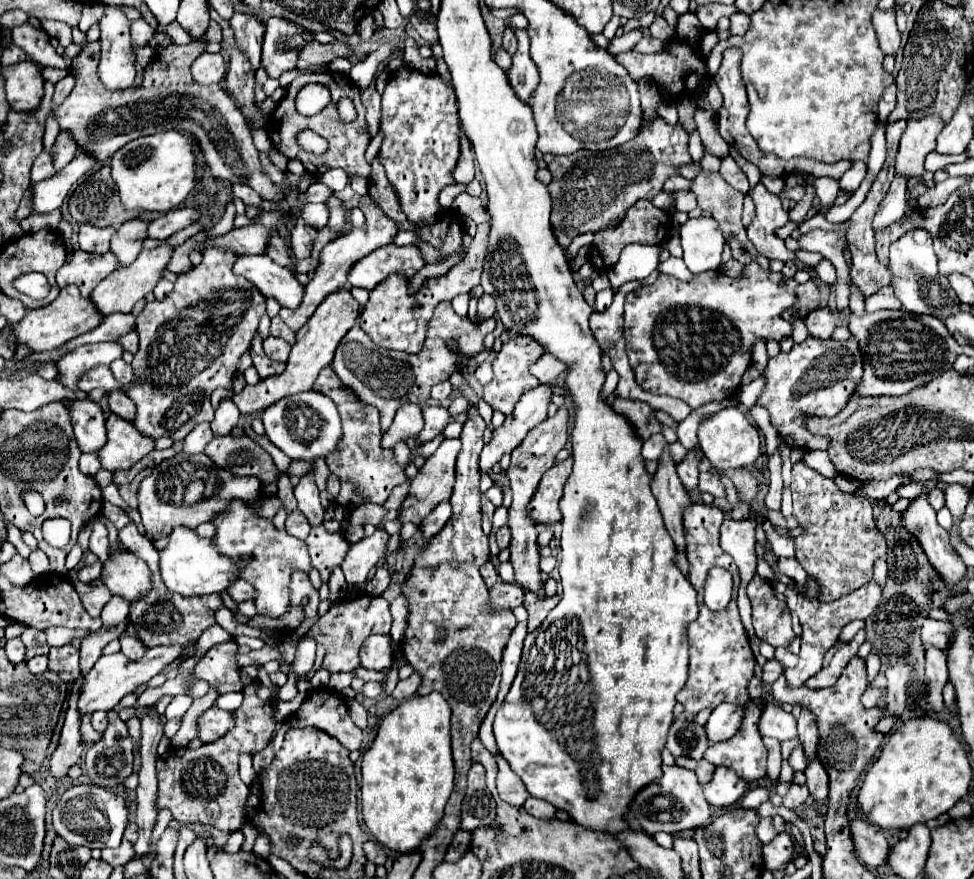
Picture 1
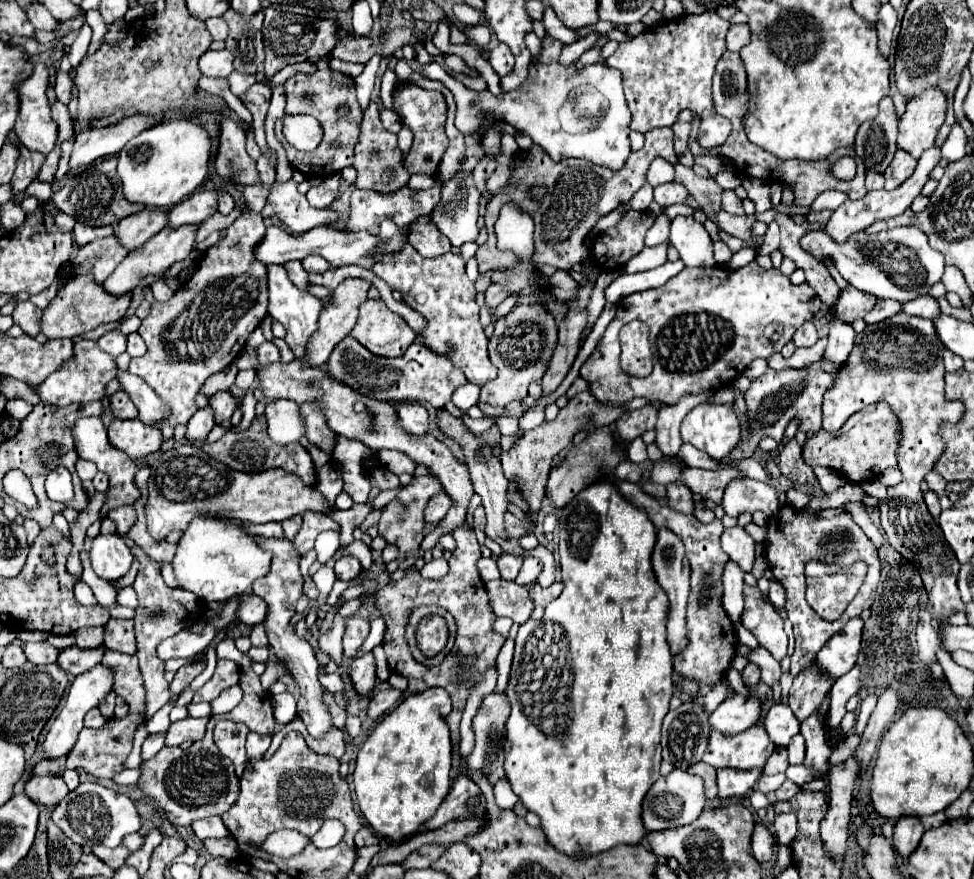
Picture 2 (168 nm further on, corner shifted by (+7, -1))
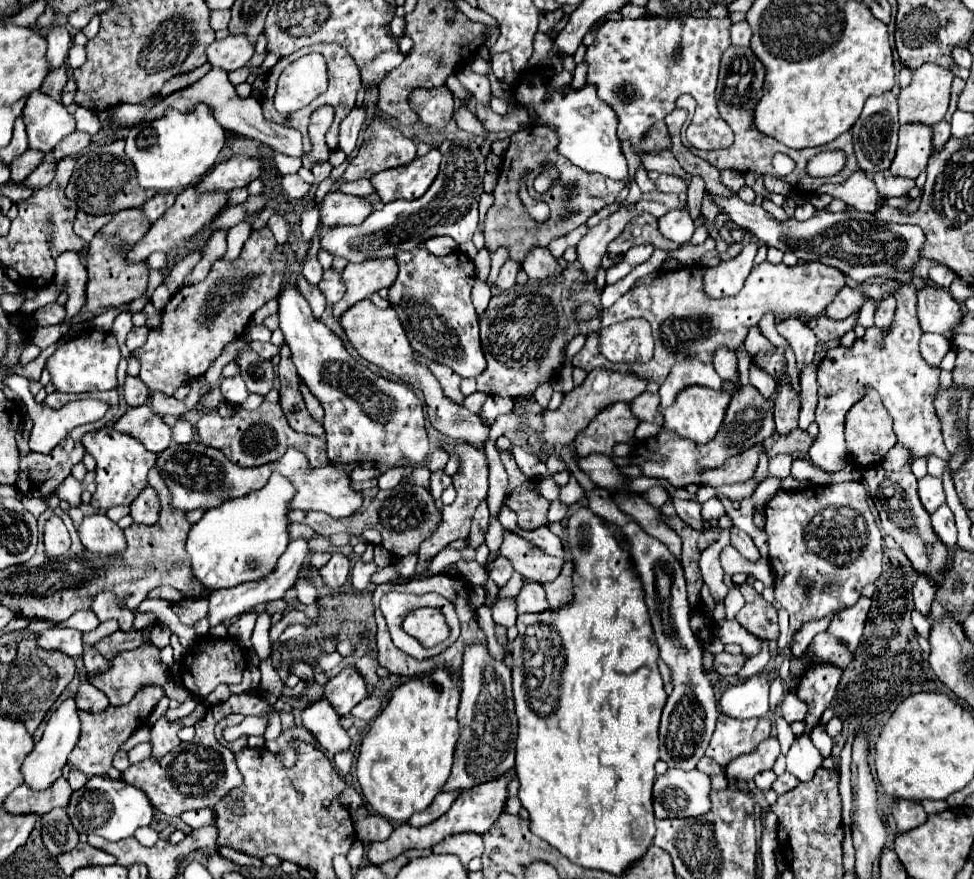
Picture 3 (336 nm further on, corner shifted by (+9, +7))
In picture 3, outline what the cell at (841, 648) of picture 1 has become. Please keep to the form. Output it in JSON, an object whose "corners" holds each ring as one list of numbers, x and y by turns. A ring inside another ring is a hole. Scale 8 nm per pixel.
{"corners":[[861,597,853,607,843,609,829,625,827,633,835,635,837,639,841,639,851,651,857,649,865,621,867,621,867,613,871,607,871,599,869,597]]}

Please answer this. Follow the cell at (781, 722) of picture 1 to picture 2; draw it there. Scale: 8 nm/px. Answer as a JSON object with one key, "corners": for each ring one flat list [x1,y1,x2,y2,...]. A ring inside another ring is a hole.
{"corners":[[781,703,773,705,767,711,767,715,763,717,763,727,767,729,769,739,779,747,785,747,791,741,791,737,799,733,799,721,791,713,791,709]]}

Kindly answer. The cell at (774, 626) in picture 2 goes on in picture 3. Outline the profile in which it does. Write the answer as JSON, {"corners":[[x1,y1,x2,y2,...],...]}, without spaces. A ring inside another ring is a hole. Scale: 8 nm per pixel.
{"corners":[[743,583,739,589,745,597,745,607,737,613,737,621,759,639,775,641,779,637,777,611,767,603,749,583]]}

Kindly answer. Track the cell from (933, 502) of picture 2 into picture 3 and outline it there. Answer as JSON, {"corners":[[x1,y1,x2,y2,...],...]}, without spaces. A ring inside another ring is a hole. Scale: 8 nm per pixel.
{"corners":[[925,475,919,479,919,499,925,507,927,513,937,511,945,503,945,493,943,493,943,483,939,477]]}

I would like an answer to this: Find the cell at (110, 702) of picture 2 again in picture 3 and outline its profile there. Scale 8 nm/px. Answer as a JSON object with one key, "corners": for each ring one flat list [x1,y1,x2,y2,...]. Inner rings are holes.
{"corners":[[91,645,91,647,85,647,85,651,83,651,83,661,85,661,85,667,87,667,87,671,91,673,91,675,95,675,95,673,101,673,101,671,105,671,107,667,109,667,109,661]]}

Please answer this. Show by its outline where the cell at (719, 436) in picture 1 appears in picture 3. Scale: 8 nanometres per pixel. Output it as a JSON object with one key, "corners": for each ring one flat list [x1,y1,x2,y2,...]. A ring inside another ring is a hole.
{"corners":[[687,387,685,391,681,391,681,395,677,395,675,403,667,409,659,407,659,411,665,417,665,425,663,429,675,431,687,439,693,439,695,443,707,443,715,437,715,433,719,431,727,405,731,401,731,395,725,389,707,389,707,387]]}

